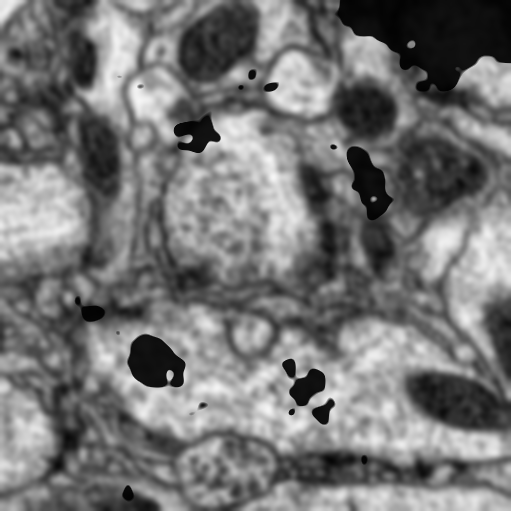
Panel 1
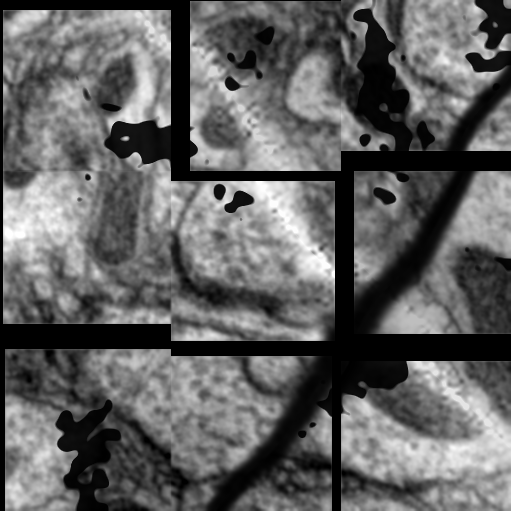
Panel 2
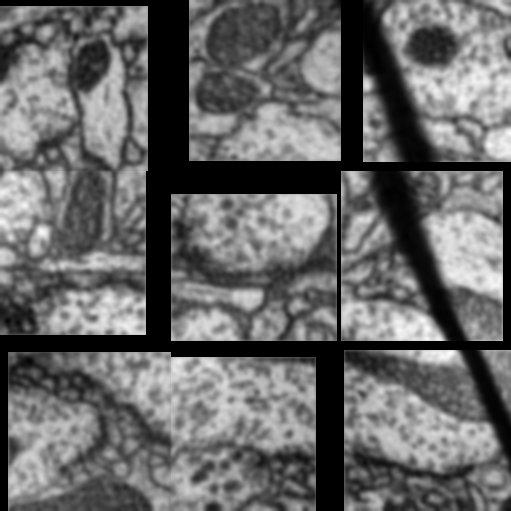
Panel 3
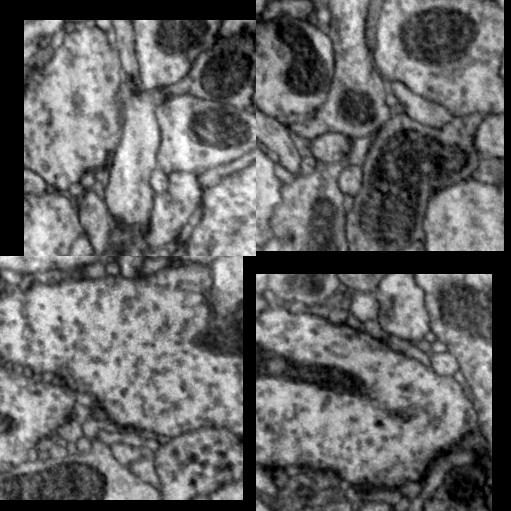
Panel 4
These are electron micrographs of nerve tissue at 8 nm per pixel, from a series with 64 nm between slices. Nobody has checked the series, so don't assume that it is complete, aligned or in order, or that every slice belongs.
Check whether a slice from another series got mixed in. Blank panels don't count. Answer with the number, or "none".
none

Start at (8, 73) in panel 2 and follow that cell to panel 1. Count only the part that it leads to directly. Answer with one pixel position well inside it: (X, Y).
(12, 59)

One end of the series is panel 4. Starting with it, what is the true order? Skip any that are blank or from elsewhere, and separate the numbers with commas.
4, 3, 2, 1

